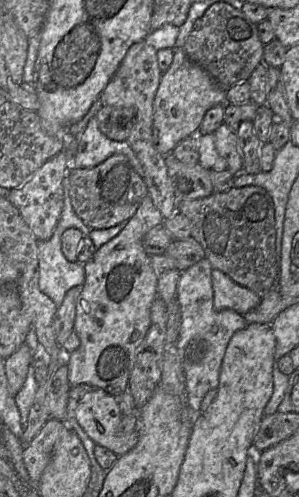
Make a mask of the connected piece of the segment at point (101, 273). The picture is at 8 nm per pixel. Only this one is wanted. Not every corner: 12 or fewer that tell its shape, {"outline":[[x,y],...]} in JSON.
{"outline":[[147,194],[84,264],[71,386],[128,391],[157,275]]}

